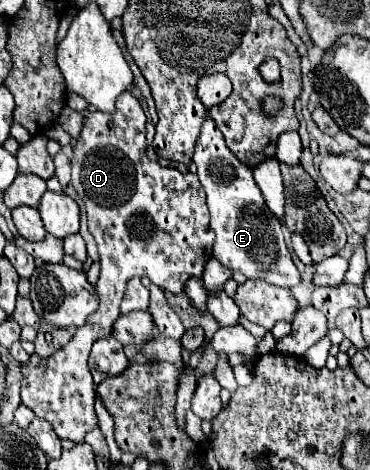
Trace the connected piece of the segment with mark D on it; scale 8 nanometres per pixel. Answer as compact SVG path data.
M129 91L117 97L115 107L117 107L115 113L95 111L85 117L83 131L73 147L73 157L71 157L71 167L73 167L71 181L77 195L85 201L89 233L95 237L97 247L99 247L99 257L101 257L101 275L95 287L99 293L99 307L91 317L87 317L85 325L75 331L73 339L55 355L47 359L39 355L31 355L29 361L21 365L23 403L37 417L49 421L61 439L69 439L73 443L81 443L85 433L97 425L97 415L93 407L95 383L87 367L87 357L89 357L93 341L111 335L113 323L119 317L119 303L123 299L125 283L131 277L147 275L151 283L157 285L159 289L181 293L187 279L203 277L203 269L205 269L205 263L211 259L211 247L215 239L215 233L209 227L209 211L205 205L205 193L195 173L181 173L175 169L167 169L147 157L145 113L139 101Z

